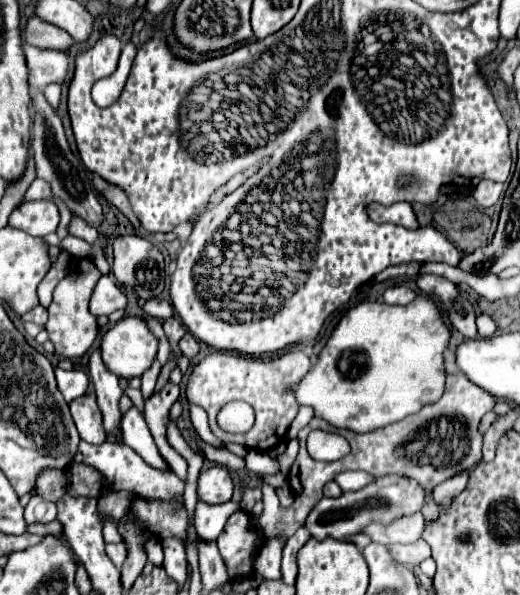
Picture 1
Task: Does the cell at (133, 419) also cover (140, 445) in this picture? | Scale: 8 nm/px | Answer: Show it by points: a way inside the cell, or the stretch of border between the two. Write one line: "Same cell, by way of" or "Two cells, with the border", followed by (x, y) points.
Same cell, by way of (137, 426)

